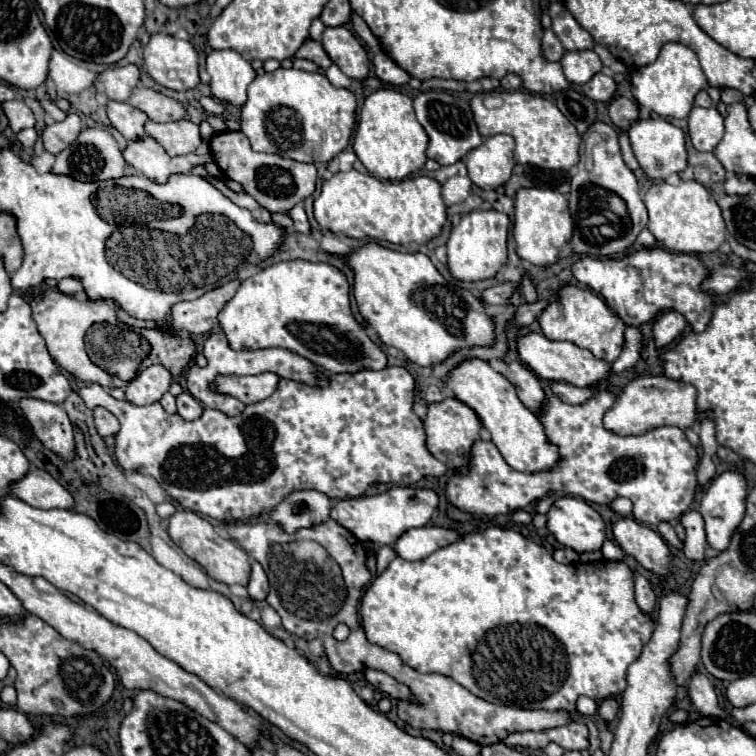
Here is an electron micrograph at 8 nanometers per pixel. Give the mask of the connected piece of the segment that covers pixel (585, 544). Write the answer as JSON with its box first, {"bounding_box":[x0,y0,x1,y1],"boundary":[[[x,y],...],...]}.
{"bounding_box":[547,497,607,553],"boundary":[[[559,497],[547,517],[547,527],[555,539],[577,553],[601,549],[607,537],[603,517],[583,499]]]}

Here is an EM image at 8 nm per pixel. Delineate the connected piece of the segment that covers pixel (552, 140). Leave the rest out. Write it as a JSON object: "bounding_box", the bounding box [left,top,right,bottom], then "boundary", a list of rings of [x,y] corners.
{"bounding_box":[471,91,581,171],"boundary":[[[491,91],[473,97],[471,109],[475,123],[483,137],[507,133],[515,139],[515,161],[529,163],[543,169],[569,171],[579,161],[581,137],[571,127],[569,119],[557,109],[557,105],[541,95],[529,91]]]}

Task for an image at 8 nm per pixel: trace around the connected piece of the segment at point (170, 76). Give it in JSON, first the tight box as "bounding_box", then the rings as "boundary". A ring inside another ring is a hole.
{"bounding_box":[143,33,201,91],"boundary":[[[155,33],[145,45],[143,59],[147,73],[163,87],[187,91],[201,83],[199,53],[191,41],[167,33]]]}

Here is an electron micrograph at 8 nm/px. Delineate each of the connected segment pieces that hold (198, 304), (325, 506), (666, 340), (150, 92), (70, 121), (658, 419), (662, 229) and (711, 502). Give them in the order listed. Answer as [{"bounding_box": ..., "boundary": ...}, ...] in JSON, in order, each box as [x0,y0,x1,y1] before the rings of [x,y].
[{"bounding_box":[167,281,239,335],"boundary":[[[229,281],[217,289],[201,295],[195,301],[177,303],[171,309],[167,327],[181,331],[181,333],[193,333],[193,335],[203,335],[203,333],[213,331],[213,327],[217,325],[217,313],[235,295],[237,287],[239,287],[239,281]]]},{"bounding_box":[269,491,331,533],"boundary":[[[295,491],[285,497],[269,515],[287,533],[295,533],[301,527],[311,527],[329,519],[331,499],[319,491]]]},{"bounding_box":[653,311,687,349],"boundary":[[[667,311],[663,315],[657,317],[657,321],[653,323],[653,335],[655,335],[655,347],[663,349],[667,345],[671,345],[685,329],[687,321],[681,313],[677,311]]]},{"bounding_box":[129,87,185,121],"boundary":[[[135,87],[129,99],[133,107],[143,111],[151,121],[179,121],[185,117],[185,105],[173,97],[163,95],[161,91],[149,87]]]},{"bounding_box":[43,113,81,155],"boundary":[[[67,113],[67,117],[59,123],[53,123],[49,127],[45,127],[43,131],[43,143],[45,143],[45,149],[53,155],[57,155],[59,151],[63,151],[65,147],[69,147],[77,135],[81,131],[81,119],[77,113]]]},{"bounding_box":[603,373,697,435],"boundary":[[[665,373],[659,375],[641,375],[633,379],[617,397],[611,411],[607,411],[603,423],[607,429],[619,433],[619,435],[639,435],[649,429],[661,427],[661,425],[675,425],[681,429],[693,427],[697,423],[697,391],[691,387],[691,383],[677,381],[667,377]]]},{"bounding_box":[643,181,727,253],"boundary":[[[681,181],[679,185],[655,183],[645,193],[643,201],[649,211],[647,229],[669,251],[711,253],[727,239],[727,229],[721,217],[721,209],[713,193],[707,191],[701,183],[695,183],[695,181]]]},{"bounding_box":[701,469,747,551],"boundary":[[[729,469],[721,475],[717,475],[709,489],[705,491],[703,499],[701,499],[701,515],[705,519],[705,533],[707,533],[707,543],[717,549],[723,551],[729,545],[729,539],[733,535],[733,531],[739,527],[743,515],[745,515],[745,497],[747,497],[747,479],[743,475],[743,471],[739,469]]]}]

